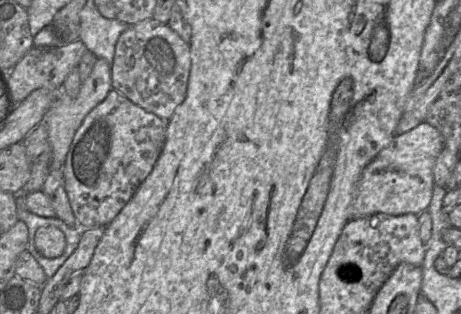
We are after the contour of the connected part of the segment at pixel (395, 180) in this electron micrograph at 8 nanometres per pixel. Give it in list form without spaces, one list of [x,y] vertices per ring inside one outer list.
[[[426,122],[408,132],[396,134],[363,169],[349,207],[349,220],[377,213],[402,215],[426,211],[435,185],[433,166],[442,147],[441,133]]]

